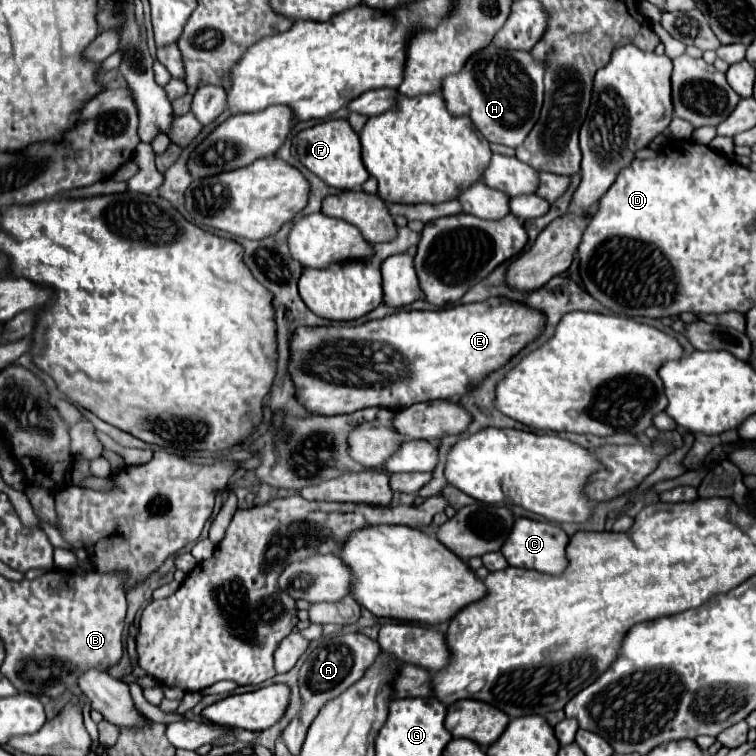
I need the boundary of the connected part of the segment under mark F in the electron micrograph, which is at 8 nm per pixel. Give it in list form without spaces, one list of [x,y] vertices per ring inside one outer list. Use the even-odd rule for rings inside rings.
[[[326,120],[312,128],[306,128],[298,132],[292,138],[292,154],[298,158],[310,172],[314,172],[320,180],[324,180],[332,188],[340,190],[352,190],[356,186],[362,186],[368,180],[368,170],[362,164],[360,158],[360,138],[348,124],[348,120]]]

